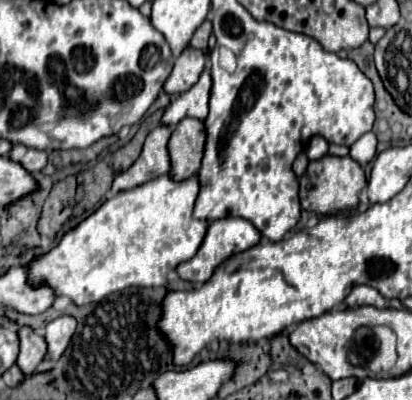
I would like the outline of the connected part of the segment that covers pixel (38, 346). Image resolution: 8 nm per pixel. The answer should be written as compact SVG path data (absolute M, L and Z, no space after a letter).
M23 325L17 331L19 335L19 355L21 355L21 371L29 373L33 371L47 353L47 343L41 335L37 335L31 327Z

